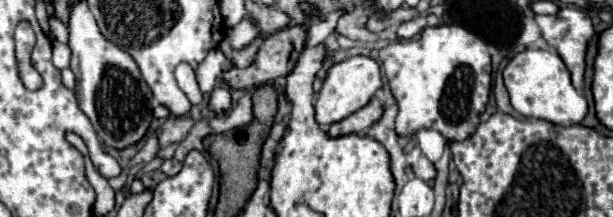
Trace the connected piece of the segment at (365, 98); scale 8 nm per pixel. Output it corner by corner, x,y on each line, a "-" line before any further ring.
350,57
348,61
342,61
338,65
334,65
328,71
328,77
318,93
318,101
316,101
316,121
320,125
332,125
338,123
342,119
346,119
348,115
352,115
354,111
362,109
372,97
374,93
382,87
382,75
380,75
380,65
370,59
370,57

